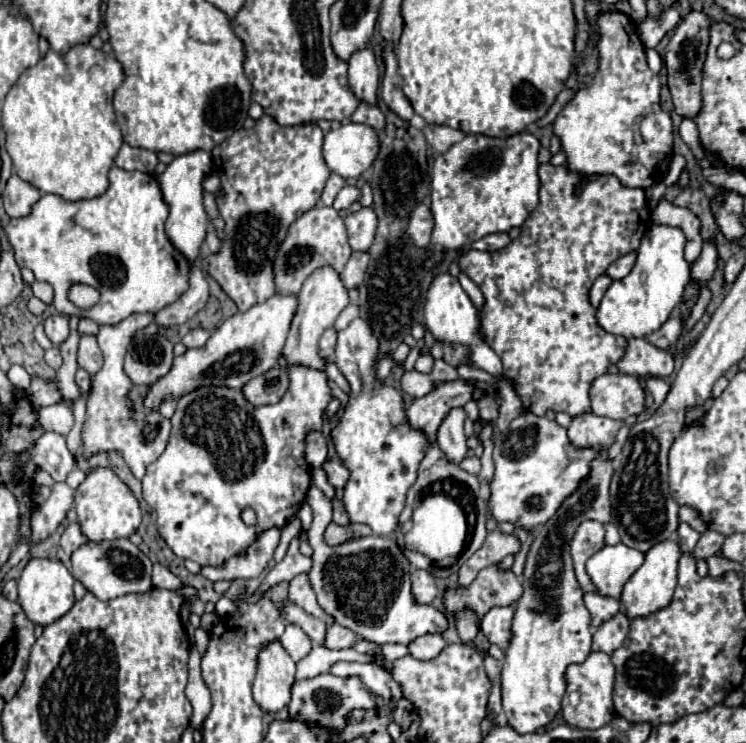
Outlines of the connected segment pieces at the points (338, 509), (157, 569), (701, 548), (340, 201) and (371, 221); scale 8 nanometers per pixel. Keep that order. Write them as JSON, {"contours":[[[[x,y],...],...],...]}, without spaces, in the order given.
{"contours":[[[[333,498],[332,504],[333,504],[333,511],[334,511],[333,521],[340,526],[348,525],[350,523],[350,520],[348,518],[343,503],[337,500],[336,498]]],[[[160,563],[153,565],[151,581],[154,587],[167,588],[167,590],[175,590],[181,586],[181,580],[177,576],[173,576],[167,566]]],[[[707,530],[707,532],[701,536],[701,540],[699,540],[699,544],[695,546],[695,550],[691,552],[691,556],[693,556],[695,560],[709,560],[711,556],[715,556],[715,554],[721,550],[723,540],[725,540],[723,534],[713,532],[713,530]]],[[[345,186],[345,188],[339,192],[339,196],[335,198],[333,208],[335,208],[335,210],[347,210],[349,206],[353,206],[353,204],[359,202],[359,200],[361,200],[361,190],[359,190],[357,186]]],[[[361,208],[359,212],[345,218],[345,226],[349,232],[349,246],[355,252],[367,252],[373,244],[377,216],[371,208]]]]}

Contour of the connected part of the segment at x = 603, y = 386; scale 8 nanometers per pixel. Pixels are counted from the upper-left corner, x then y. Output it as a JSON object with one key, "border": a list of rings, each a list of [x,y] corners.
{"border":[[[603,374],[591,384],[591,410],[597,416],[625,420],[645,410],[645,390],[629,374]]]}

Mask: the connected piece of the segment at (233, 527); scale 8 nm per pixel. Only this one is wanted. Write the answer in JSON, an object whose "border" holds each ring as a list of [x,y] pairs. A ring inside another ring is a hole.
{"border":[[[289,368],[289,374],[291,374],[291,384],[289,384],[289,390],[287,394],[277,402],[277,404],[267,404],[267,406],[255,406],[251,404],[245,394],[241,390],[233,390],[233,388],[227,388],[227,386],[201,386],[185,396],[181,396],[177,400],[177,410],[171,418],[171,438],[167,442],[167,448],[165,452],[147,468],[147,474],[143,478],[143,498],[145,502],[155,510],[157,514],[157,530],[159,534],[163,536],[163,540],[167,542],[167,546],[175,552],[175,556],[179,558],[189,558],[201,566],[221,566],[225,564],[229,558],[233,556],[243,556],[247,552],[247,548],[269,528],[283,528],[295,514],[297,510],[301,508],[307,492],[309,492],[309,486],[311,486],[311,472],[309,472],[309,464],[305,460],[305,440],[307,440],[307,432],[321,432],[323,428],[323,410],[327,408],[327,404],[331,402],[333,394],[331,394],[331,388],[327,384],[327,376],[325,372],[319,372],[319,370],[309,370],[309,368]],[[245,506],[251,506],[257,514],[257,524],[255,526],[245,526],[243,520],[241,520],[241,510]]]}

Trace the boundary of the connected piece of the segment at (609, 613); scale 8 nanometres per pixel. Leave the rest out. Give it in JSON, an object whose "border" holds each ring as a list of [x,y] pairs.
{"border":[[[585,594],[585,606],[591,612],[591,628],[601,626],[603,622],[611,620],[619,610],[621,604],[615,598],[609,596],[601,596],[601,594]]]}

